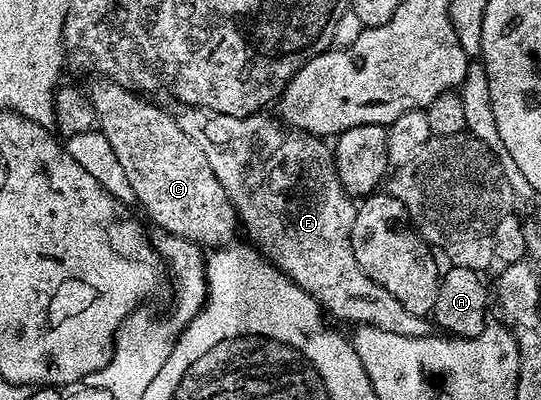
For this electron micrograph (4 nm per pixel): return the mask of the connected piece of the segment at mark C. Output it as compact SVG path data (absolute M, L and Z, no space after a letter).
M95 78L88 86L89 101L95 109L97 128L108 139L111 148L121 164L129 184L132 186L135 202L140 203L152 225L168 231L172 235L186 238L208 248L223 248L233 244L232 237L238 233L236 209L226 193L226 187L218 182L218 177L207 162L206 155L199 150L198 143L191 139L182 127L178 127L175 116L156 107L135 94L132 90L114 84L104 78Z

